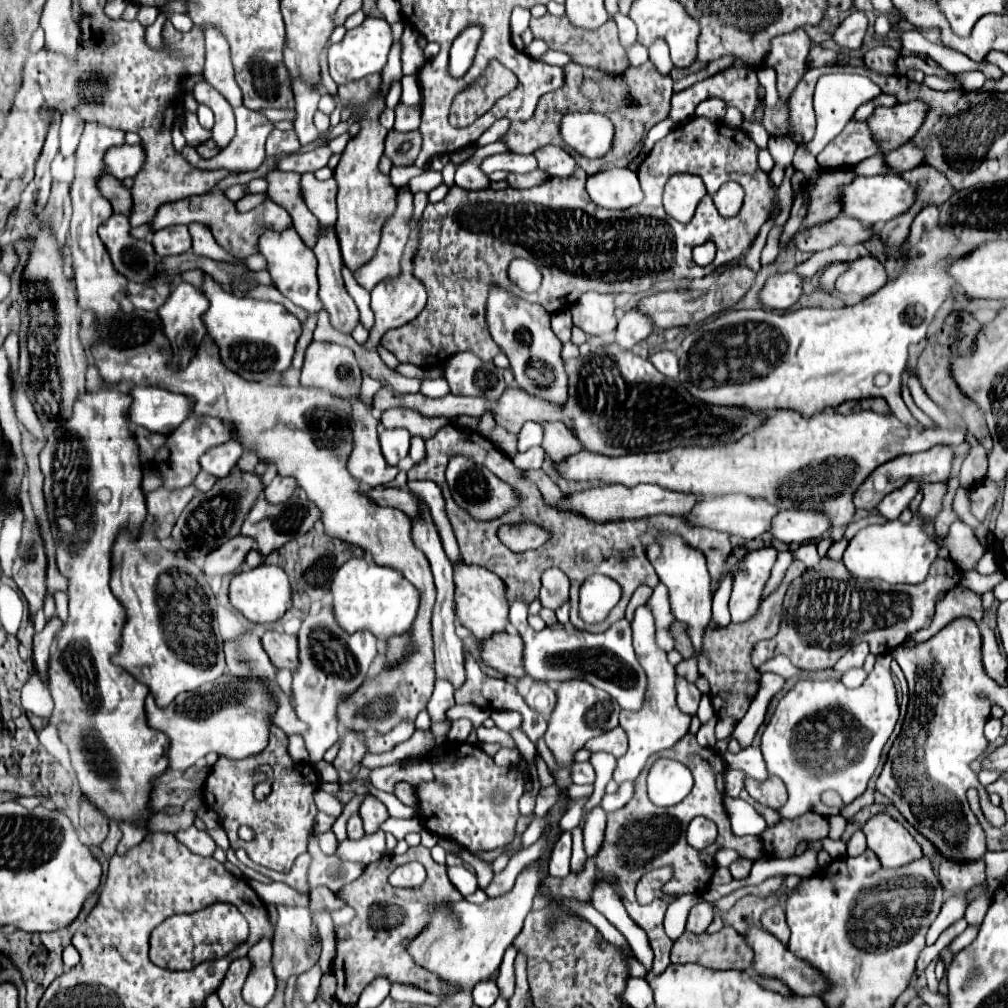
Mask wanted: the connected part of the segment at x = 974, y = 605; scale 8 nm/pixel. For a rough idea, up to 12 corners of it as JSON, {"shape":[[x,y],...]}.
{"shape":[[959,585],[937,603],[931,625],[911,635],[917,645],[955,617],[981,621],[981,595]]}

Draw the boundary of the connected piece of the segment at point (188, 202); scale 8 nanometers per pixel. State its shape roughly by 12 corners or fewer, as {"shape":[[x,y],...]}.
{"shape":[[223,189],[161,205],[151,231],[203,223],[235,257],[291,217],[271,199],[237,213]]}

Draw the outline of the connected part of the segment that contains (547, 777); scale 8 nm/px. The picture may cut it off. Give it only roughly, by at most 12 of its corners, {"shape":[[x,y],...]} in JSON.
{"shape":[[541,757],[537,761],[539,783],[549,787],[555,783],[553,773],[543,765]]}

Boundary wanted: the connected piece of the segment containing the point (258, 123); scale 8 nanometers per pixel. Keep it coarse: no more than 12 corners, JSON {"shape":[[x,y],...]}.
{"shape":[[235,109],[237,135],[213,159],[181,151],[199,169],[257,171],[269,123],[259,111]]}

